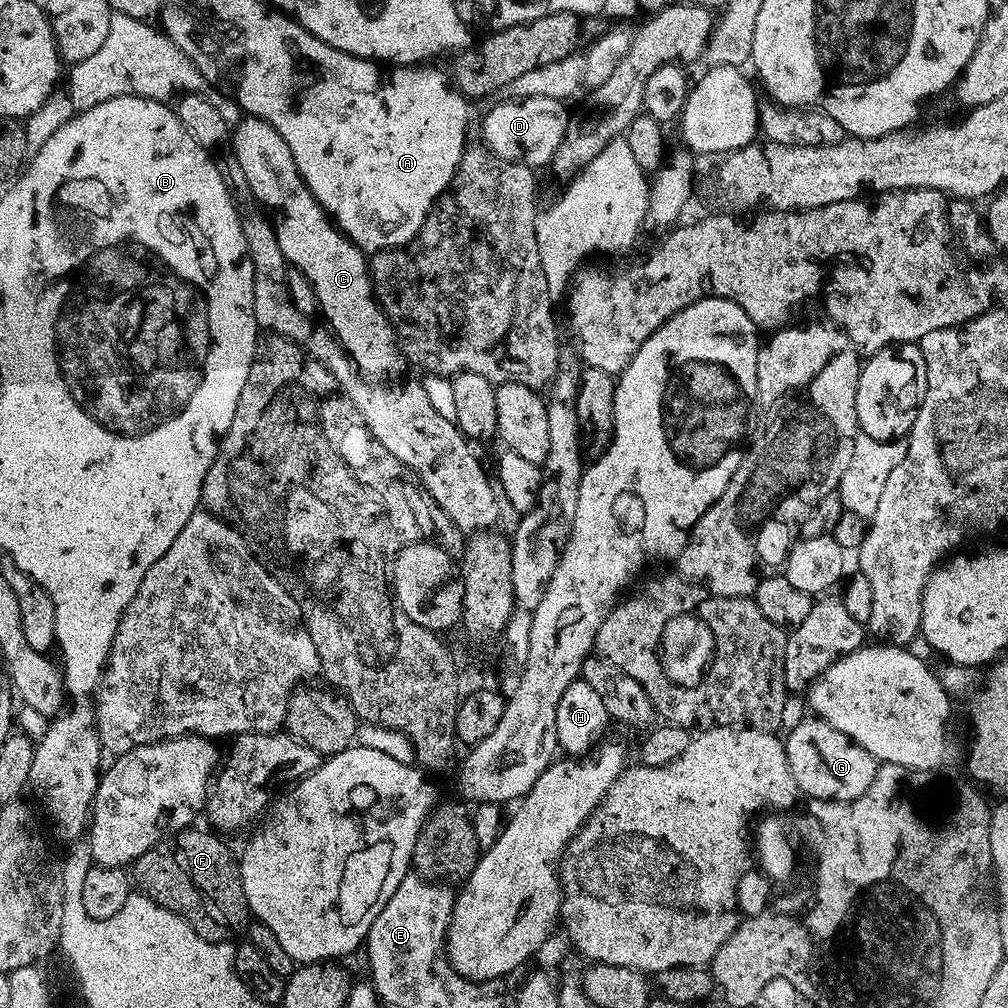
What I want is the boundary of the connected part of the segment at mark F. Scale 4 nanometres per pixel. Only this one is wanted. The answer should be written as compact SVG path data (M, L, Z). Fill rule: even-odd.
M189 826L183 832L175 833L171 838L159 840L146 854L136 859L134 880L140 883L139 891L158 902L164 909L182 917L196 934L204 941L227 943L233 941L236 934L240 935L247 929L251 912L246 902L246 894L240 881L240 866L237 857L223 844L215 831L199 832L199 827Z

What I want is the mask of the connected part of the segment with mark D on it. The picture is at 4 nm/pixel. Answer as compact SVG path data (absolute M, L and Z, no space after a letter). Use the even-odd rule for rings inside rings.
M545 96L508 98L505 104L496 104L484 116L482 143L504 160L519 160L533 170L551 165L558 146L570 123L569 105L563 100Z

